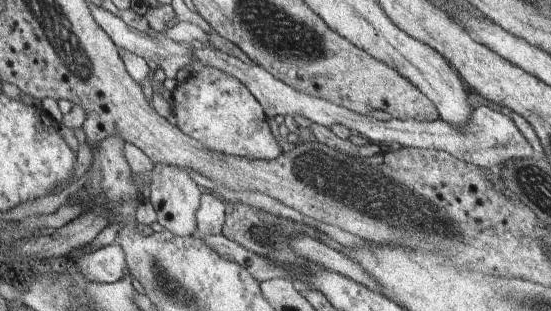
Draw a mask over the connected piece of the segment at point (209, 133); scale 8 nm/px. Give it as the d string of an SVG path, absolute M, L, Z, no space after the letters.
M205 66L201 72L177 84L172 100L175 124L212 151L266 160L275 159L281 153L256 96L248 86L223 70Z

